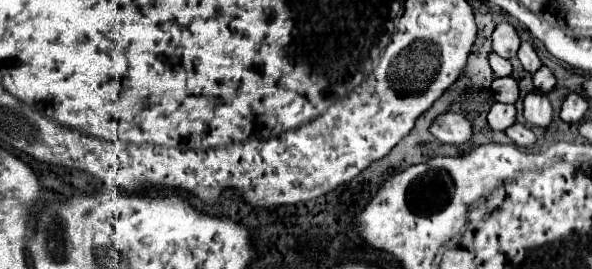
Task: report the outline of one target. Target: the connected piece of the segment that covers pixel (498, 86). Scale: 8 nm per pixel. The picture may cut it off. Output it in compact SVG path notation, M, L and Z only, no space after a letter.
M496 77L490 85L494 99L500 103L516 103L518 99L518 85L512 77Z

